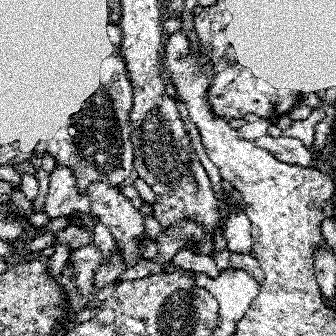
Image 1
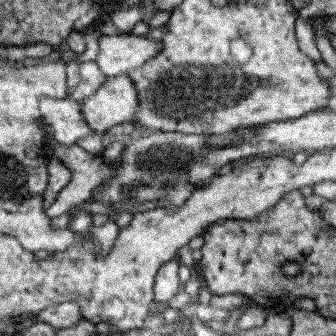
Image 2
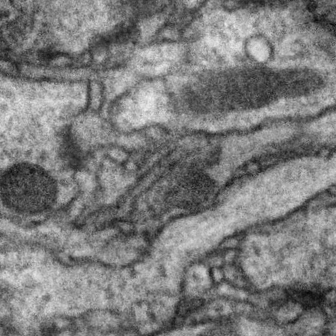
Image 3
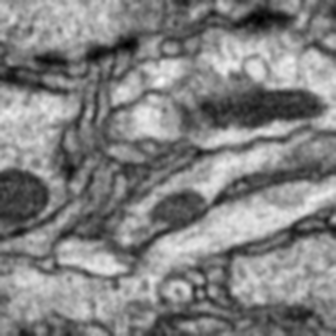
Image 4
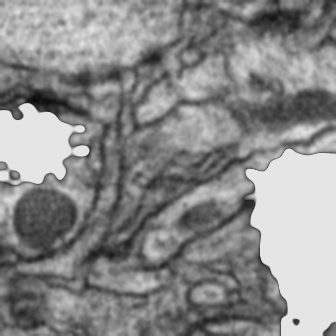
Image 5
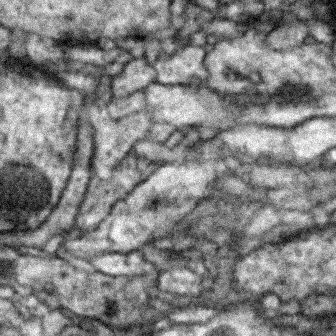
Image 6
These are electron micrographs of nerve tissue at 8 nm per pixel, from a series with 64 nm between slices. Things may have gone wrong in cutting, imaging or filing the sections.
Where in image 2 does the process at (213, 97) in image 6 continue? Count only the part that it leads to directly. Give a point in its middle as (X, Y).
(115, 103)

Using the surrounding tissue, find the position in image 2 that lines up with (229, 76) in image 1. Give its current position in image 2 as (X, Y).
(236, 229)

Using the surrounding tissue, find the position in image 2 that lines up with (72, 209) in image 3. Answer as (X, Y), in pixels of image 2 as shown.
(44, 200)

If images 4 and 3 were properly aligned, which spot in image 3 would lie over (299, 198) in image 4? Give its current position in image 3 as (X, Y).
(310, 175)

